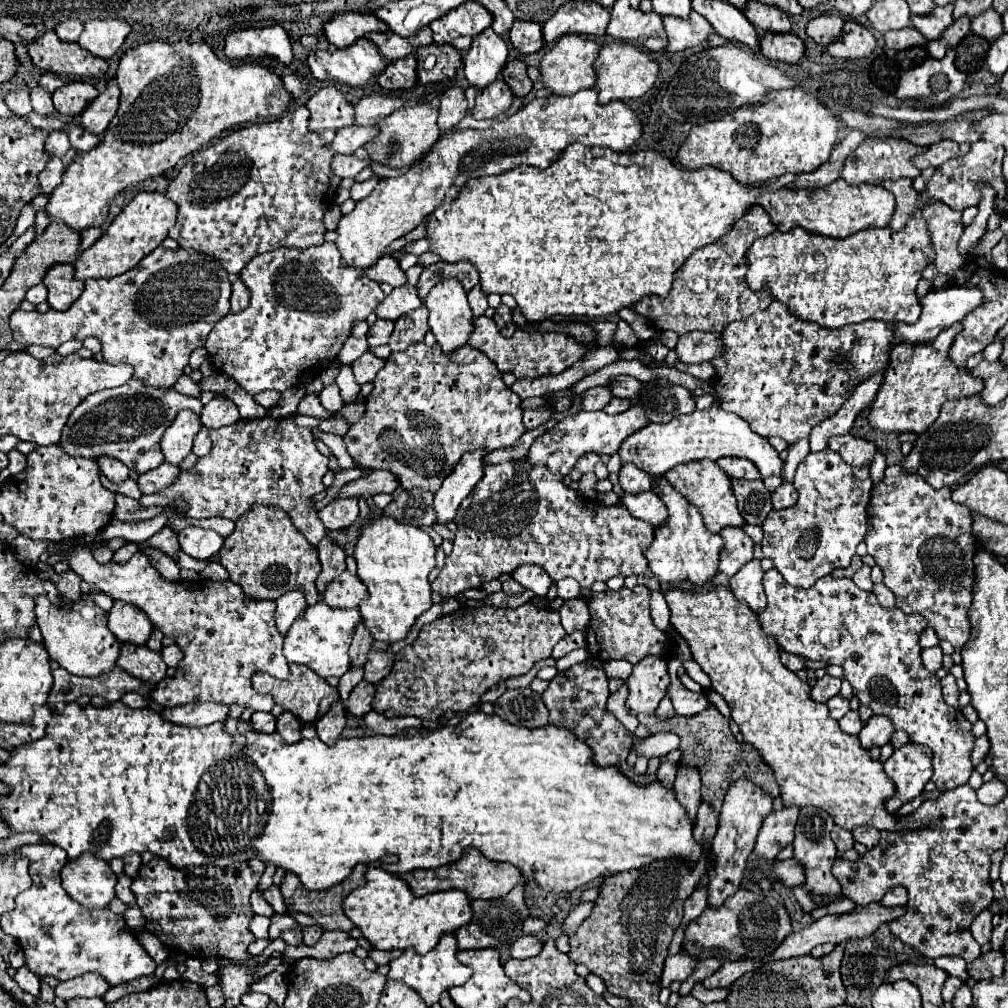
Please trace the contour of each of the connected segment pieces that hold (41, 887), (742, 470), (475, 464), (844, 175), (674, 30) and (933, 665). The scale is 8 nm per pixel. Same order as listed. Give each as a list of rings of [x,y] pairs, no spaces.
[[[49,843],[23,845],[19,847],[19,857],[31,861],[29,873],[33,885],[17,895],[15,909],[1,917],[1,929],[21,945],[25,965],[35,975],[51,975],[65,981],[91,971],[101,975],[109,985],[121,985],[155,971],[157,963],[137,941],[137,935],[127,927],[125,919],[105,915],[105,911],[85,911],[85,907],[67,895],[59,875],[67,863],[67,855],[61,847]]]
[[[721,457],[717,459],[717,465],[735,479],[759,479],[755,463],[749,463],[749,459],[733,459],[733,457]]]
[[[471,451],[463,455],[449,477],[445,477],[441,489],[435,493],[433,509],[437,513],[437,523],[447,525],[455,519],[461,501],[473,491],[477,481],[483,477],[483,457],[487,451]]]
[[[869,137],[845,159],[839,175],[841,175],[841,179],[845,179],[851,185],[859,185],[859,183],[875,183],[875,185],[879,185],[879,183],[883,183],[887,179],[903,179],[903,177],[915,179],[921,171],[911,163],[911,157],[921,153],[921,151],[925,151],[925,149],[927,147],[913,145],[911,141],[899,139],[899,137],[893,137],[893,139]]]
[[[691,13],[689,19],[675,19],[675,17],[663,17],[663,25],[667,31],[667,51],[677,53],[691,47],[697,47],[699,43],[707,41],[707,37],[713,33],[713,27],[709,21],[705,21],[699,13]]]
[[[939,645],[929,647],[929,649],[923,649],[923,651],[921,651],[921,657],[923,657],[923,665],[925,665],[927,671],[935,673],[937,669],[941,669],[943,653],[941,653],[941,647],[939,647]]]

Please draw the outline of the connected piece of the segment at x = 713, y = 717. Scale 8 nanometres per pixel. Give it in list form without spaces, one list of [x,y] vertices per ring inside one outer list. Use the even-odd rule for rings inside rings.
[[[709,705],[705,711],[701,711],[693,717],[675,715],[671,719],[661,721],[657,715],[639,715],[637,719],[641,725],[645,725],[649,729],[649,733],[661,733],[661,729],[663,729],[665,733],[677,733],[681,737],[679,763],[699,771],[701,785],[703,785],[703,789],[701,789],[703,801],[707,805],[711,805],[711,809],[715,813],[719,813],[721,803],[723,803],[723,795],[727,793],[729,785],[733,785],[739,779],[747,779],[747,781],[755,783],[773,799],[779,797],[779,787],[773,779],[773,771],[763,763],[761,755],[753,747],[737,743],[737,739],[733,737],[731,729],[729,729],[729,721],[713,705]]]

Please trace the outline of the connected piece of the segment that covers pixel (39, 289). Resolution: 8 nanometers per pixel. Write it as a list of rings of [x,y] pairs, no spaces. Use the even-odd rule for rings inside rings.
[[[41,283],[41,285],[35,285],[35,287],[31,287],[31,289],[27,291],[27,297],[25,297],[25,299],[31,301],[33,305],[39,305],[39,303],[47,301],[47,289],[43,287],[43,283]]]

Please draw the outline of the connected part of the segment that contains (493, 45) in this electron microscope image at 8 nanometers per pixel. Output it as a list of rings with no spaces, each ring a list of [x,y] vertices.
[[[491,27],[477,35],[463,57],[465,77],[469,85],[477,89],[485,89],[487,85],[491,85],[507,65],[507,53],[509,51],[505,41]]]

